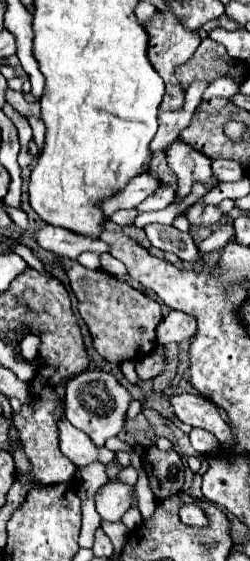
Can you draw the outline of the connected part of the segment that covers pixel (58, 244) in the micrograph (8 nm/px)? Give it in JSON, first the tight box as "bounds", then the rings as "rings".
{"bounds":[35,225,109,259],"rings":[[[43,225],[39,231],[35,231],[35,241],[47,251],[53,251],[57,255],[69,255],[71,259],[77,259],[83,251],[95,251],[95,253],[109,251],[107,243],[103,243],[101,239],[95,241],[53,225]]]}

